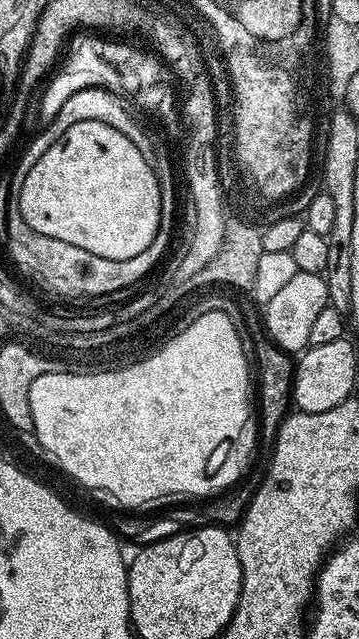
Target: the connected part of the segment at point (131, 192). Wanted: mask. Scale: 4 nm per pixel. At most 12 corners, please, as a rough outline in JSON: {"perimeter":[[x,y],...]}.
{"perimeter":[[104,119],[26,174],[38,235],[111,261],[160,227],[153,162]]}

